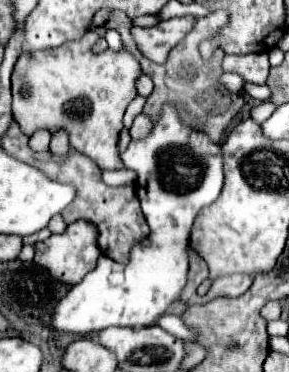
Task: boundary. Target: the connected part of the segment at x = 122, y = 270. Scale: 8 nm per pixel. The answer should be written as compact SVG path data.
M165 104L161 118L155 122L153 130L145 140L131 140L129 148L121 152L121 162L125 168L137 172L137 196L141 200L143 214L147 224L151 226L151 234L133 246L131 260L127 264L119 264L105 256L99 256L97 266L89 276L85 276L79 284L75 284L59 302L57 308L51 312L51 328L63 334L79 334L87 336L99 332L109 326L131 326L141 328L157 322L165 310L177 302L187 278L187 244L189 232L193 226L195 216L199 210L217 200L223 188L223 160L221 160L221 146L211 142L203 132L197 132L181 122L173 104Z

